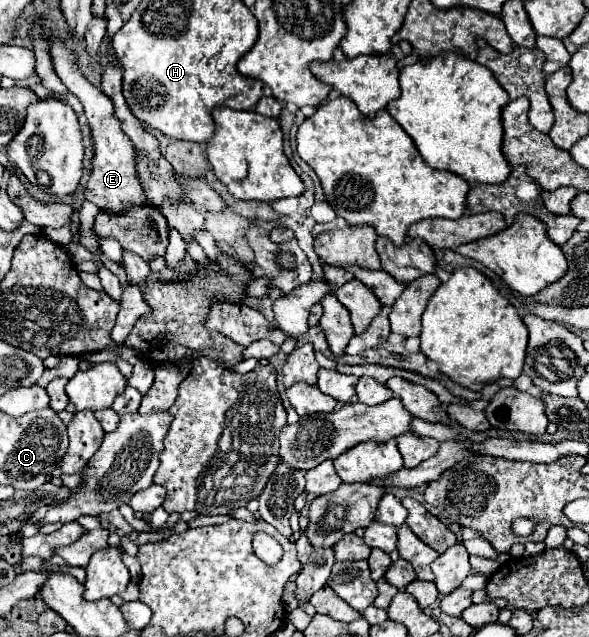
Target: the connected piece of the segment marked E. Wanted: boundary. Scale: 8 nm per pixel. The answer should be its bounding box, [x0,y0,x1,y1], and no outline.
[50,39,154,213]

